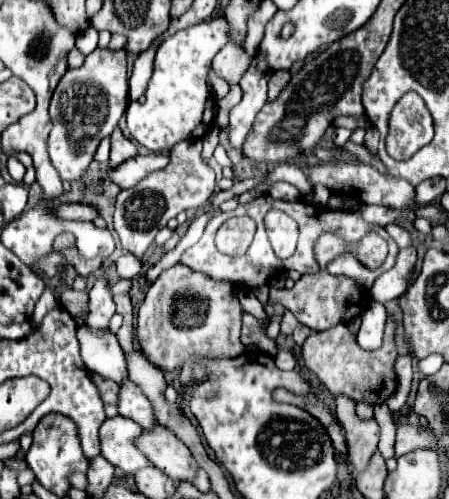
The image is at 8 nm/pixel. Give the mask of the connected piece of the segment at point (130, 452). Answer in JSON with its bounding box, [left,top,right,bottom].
[100,415,148,475]

